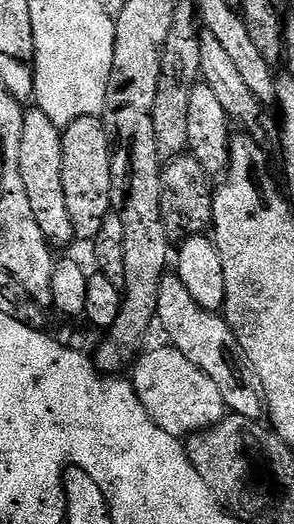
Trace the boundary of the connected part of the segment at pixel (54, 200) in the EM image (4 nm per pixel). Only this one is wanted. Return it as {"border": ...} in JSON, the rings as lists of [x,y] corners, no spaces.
{"border":[[[37,107],[27,108],[24,115],[24,131],[20,142],[20,179],[24,179],[24,187],[36,215],[36,224],[40,226],[40,231],[44,231],[44,239],[54,247],[73,242],[75,235],[72,218],[64,203],[62,129]]]}

